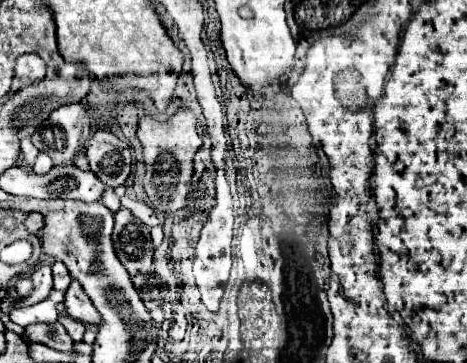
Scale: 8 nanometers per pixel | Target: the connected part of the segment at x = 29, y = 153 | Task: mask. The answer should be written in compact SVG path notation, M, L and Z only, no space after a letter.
M24 137L24 139L22 139L22 155L24 155L26 165L28 165L28 167L32 167L34 159L36 159L36 155L38 155L38 149L34 147L34 143L32 143L32 139L30 139L30 137Z

